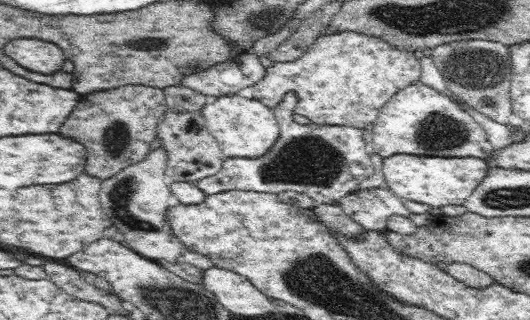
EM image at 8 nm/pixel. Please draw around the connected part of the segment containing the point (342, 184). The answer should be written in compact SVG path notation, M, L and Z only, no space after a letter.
M289 91L272 109L280 133L275 145L263 157L225 157L223 169L215 175L195 181L195 187L207 196L229 191L278 194L293 190L305 193L315 203L329 205L361 190L359 184L374 173L368 158L370 151L363 139L364 131L347 125L299 125L293 120L297 102L296 93Z

